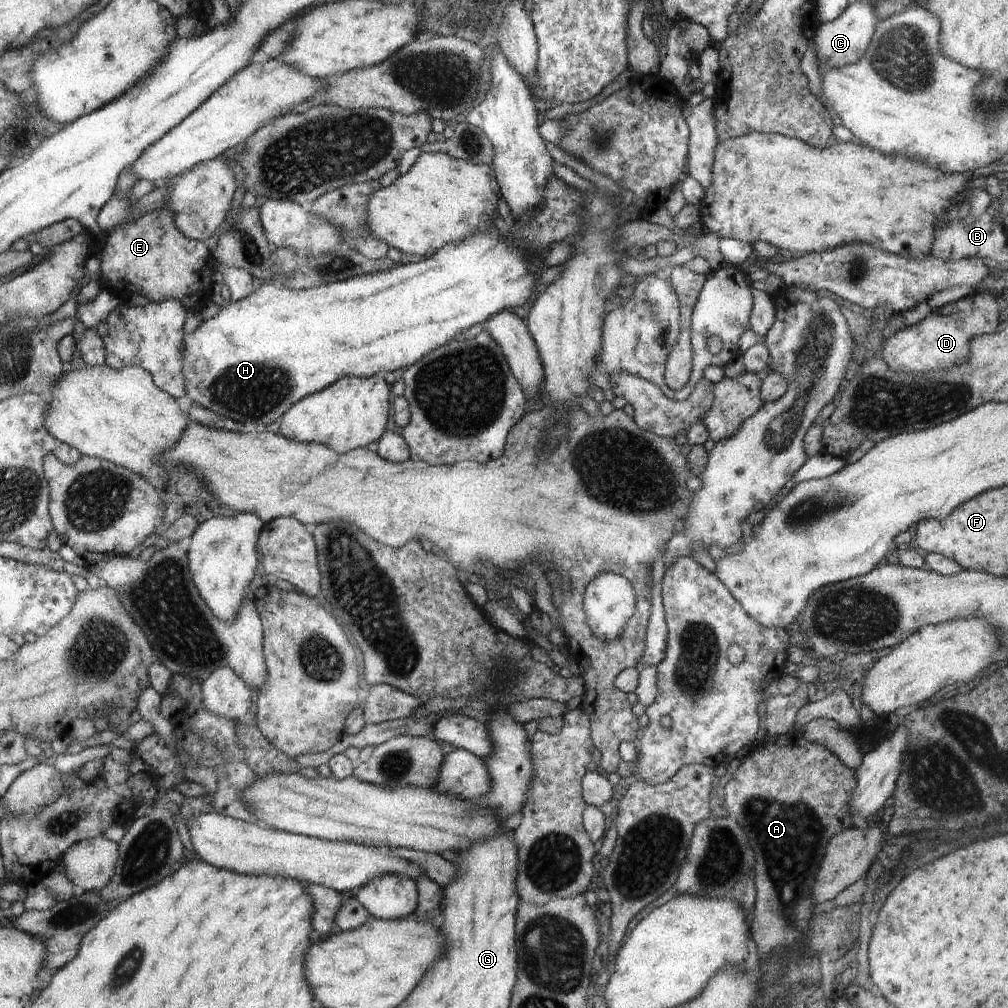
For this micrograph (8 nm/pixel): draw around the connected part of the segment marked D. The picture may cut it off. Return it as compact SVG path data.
M975 292L942 308L933 307L932 314L918 326L907 326L887 338L883 344L882 358L888 368L902 374L922 374L952 368L966 360L968 346L974 336L994 334L1002 327L999 318L1000 312L994 296Z

